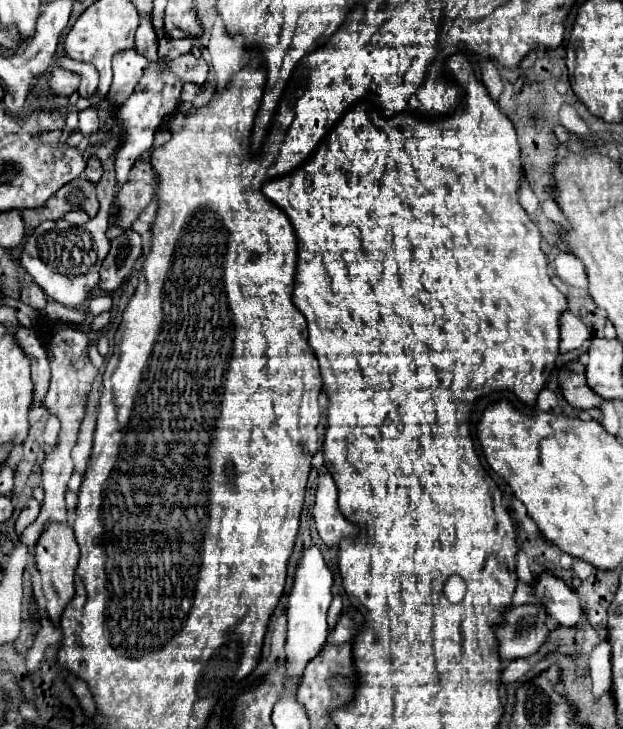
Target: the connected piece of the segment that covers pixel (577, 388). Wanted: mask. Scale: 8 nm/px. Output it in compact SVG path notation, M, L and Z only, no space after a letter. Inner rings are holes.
M570 361L568 365L564 365L558 373L558 381L562 387L564 399L572 407L592 409L602 405L600 395L594 395L594 391L590 391L590 385L586 383L586 377L584 377L584 365L580 361Z

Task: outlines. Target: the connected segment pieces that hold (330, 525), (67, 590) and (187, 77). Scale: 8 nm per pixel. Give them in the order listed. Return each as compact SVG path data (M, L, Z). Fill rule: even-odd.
M322 473L316 489L316 503L314 503L314 523L320 539L326 545L338 547L338 543L346 537L356 537L358 527L352 525L338 507L338 489L330 473Z
M50 523L50 527L46 527L46 531L42 531L38 543L36 543L36 569L42 577L42 591L46 597L46 611L48 617L54 625L60 623L60 615L62 609L66 607L66 603L74 597L74 571L78 565L78 557L80 557L80 549L74 537L74 531L68 523Z
M192 53L180 55L178 59L170 61L168 67L172 69L174 75L178 75L182 81L192 81L196 85L204 85L208 79L208 69L206 69L206 61L194 57Z

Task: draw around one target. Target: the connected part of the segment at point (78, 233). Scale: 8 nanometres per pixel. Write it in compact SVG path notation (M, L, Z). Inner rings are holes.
M110 139L100 149L94 149L94 153L100 157L104 175L100 183L96 185L98 197L100 197L100 211L98 215L84 223L84 225L68 225L64 219L58 221L46 221L38 225L24 241L20 265L30 273L30 277L36 281L36 285L56 303L62 303L66 307L78 307L82 305L90 291L98 285L98 271L102 261L106 259L110 251L110 239L106 237L108 229L108 211L112 209L112 197L114 197L114 155L116 155L118 141Z

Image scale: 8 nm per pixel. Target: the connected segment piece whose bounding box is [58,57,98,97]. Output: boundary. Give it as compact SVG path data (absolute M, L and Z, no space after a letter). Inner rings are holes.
M60 57L58 59L58 65L62 69L70 69L70 71L76 71L80 75L80 97L92 97L96 93L98 71L90 63L74 61L70 57Z

